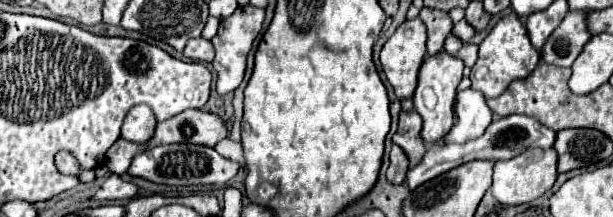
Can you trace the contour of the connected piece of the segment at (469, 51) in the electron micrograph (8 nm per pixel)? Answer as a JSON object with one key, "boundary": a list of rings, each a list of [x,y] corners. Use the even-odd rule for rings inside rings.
{"boundary":[[[464,44],[460,50],[458,50],[458,58],[462,58],[466,62],[466,66],[474,66],[476,60],[478,60],[478,44]]]}

